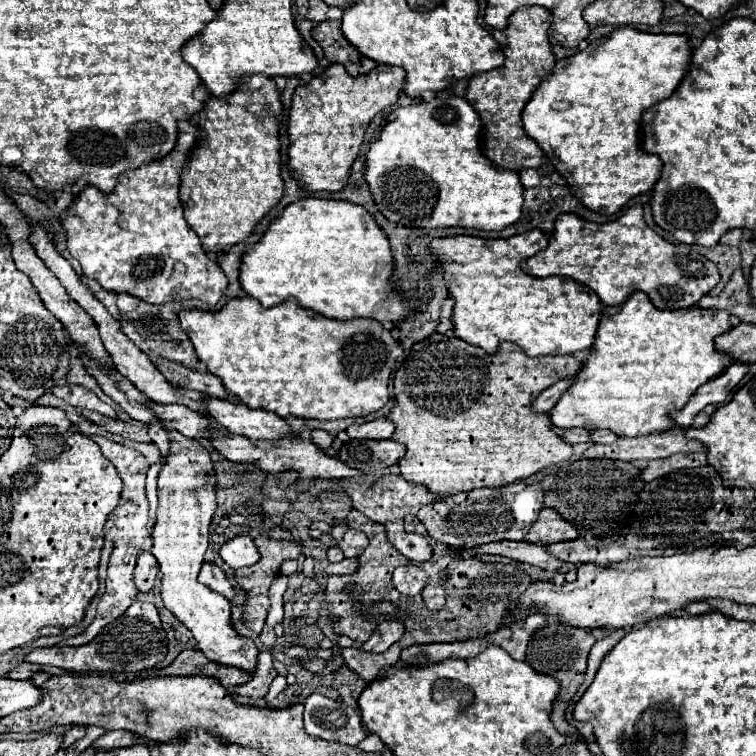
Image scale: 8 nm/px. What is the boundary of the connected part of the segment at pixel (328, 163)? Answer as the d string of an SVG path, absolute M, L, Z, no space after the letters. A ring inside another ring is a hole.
M331 64L311 82L295 88L289 112L289 168L303 190L339 192L349 180L351 166L359 156L371 120L387 106L393 106L405 84L403 68L379 64L363 76L349 76L345 66Z

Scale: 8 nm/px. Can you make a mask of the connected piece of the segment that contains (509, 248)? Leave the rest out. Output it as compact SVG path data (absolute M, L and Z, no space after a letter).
M529 230L509 240L461 234L431 242L445 270L447 290L455 298L451 320L457 338L477 344L489 354L495 354L505 340L515 342L529 356L575 354L593 346L603 314L603 304L597 294L571 278L535 278L519 266L521 260L537 254L545 246L547 236L541 230Z

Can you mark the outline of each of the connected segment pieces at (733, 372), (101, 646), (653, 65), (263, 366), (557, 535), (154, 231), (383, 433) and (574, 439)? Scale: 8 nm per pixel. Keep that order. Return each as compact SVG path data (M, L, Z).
M733 362L729 368L725 368L725 372L713 380L709 380L709 384L703 384L697 390L697 396L693 396L693 400L689 400L689 404L685 404L683 410L673 412L673 420L677 426L689 428L695 414L701 412L707 404L723 404L727 400L727 396L731 394L731 390L741 382L741 378L747 374L749 364L743 362Z
M135 600L119 618L115 618L111 624L107 624L95 640L91 640L85 646L71 648L35 648L31 654L25 656L27 662L35 664L51 664L61 670L69 672L111 672L111 674L139 674L143 670L155 668L159 662L163 662L167 654L167 634L161 628L161 620L157 614L157 608L149 602Z
M621 26L609 36L591 42L585 50L567 60L559 60L553 74L533 92L523 110L525 132L545 150L553 166L573 186L575 196L591 210L615 214L629 198L647 192L661 176L663 162L657 154L649 154L641 146L639 124L641 116L653 104L669 98L691 64L689 38L681 34L647 34L631 26Z
M235 298L217 312L183 310L179 322L191 338L199 360L211 374L223 380L223 386L231 396L239 398L249 408L263 408L283 418L301 416L337 420L377 412L389 400L389 378L403 356L401 344L377 320L355 318L339 322L313 310L299 308L295 300L263 308L255 298Z
M543 508L537 522L531 526L527 532L525 540L535 542L535 544L553 544L553 542L565 542L565 540L575 540L579 534L573 526L567 524L555 510Z
M191 122L179 124L177 148L169 152L165 160L145 164L137 170L129 170L119 176L119 182L111 194L103 194L99 188L87 186L75 202L61 212L61 222L67 232L67 248L73 258L79 260L83 274L95 278L109 292L125 292L137 296L149 304L165 304L173 300L197 298L209 306L215 306L223 292L227 290L227 276L217 266L217 262L209 260L205 254L197 234L189 228L183 218L183 204L179 200L181 186L181 170L189 160L189 152L199 138L199 126Z
M375 418L371 422L363 424L351 424L347 430L349 438L371 438L371 440L385 440L391 438L395 432L395 426L389 418Z
M569 428L569 430L559 430L559 434L565 440L569 440L571 444L577 444L577 442L587 442L591 430L587 430L587 428Z

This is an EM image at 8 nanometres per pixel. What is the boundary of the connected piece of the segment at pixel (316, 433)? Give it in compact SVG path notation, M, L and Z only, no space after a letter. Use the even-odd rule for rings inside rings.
M313 430L313 432L311 432L311 438L313 438L313 442L315 442L319 448L323 448L323 450L331 448L333 436L331 436L331 434L327 434L325 430Z

